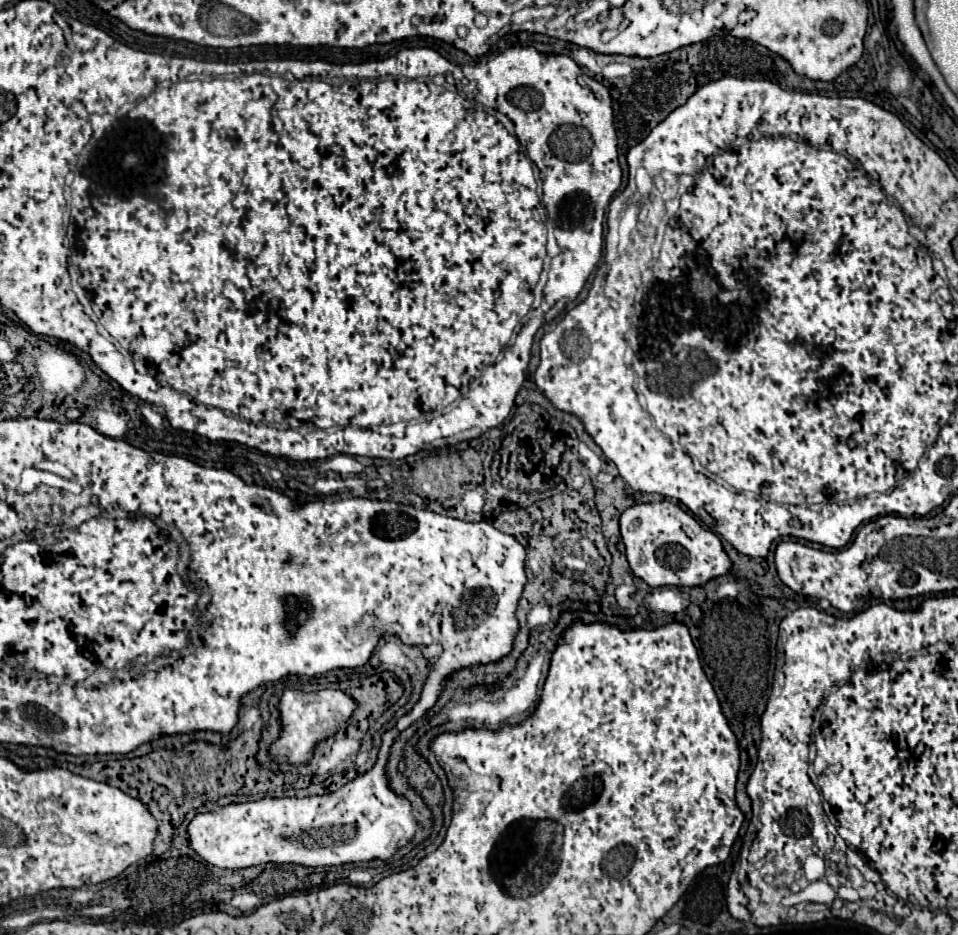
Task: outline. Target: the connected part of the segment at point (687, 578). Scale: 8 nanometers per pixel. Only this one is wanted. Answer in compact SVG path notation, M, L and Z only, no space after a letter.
M668 500L636 504L632 508L626 508L620 516L620 534L622 534L622 542L626 546L630 570L634 572L634 576L642 578L652 588L658 588L658 586L702 586L716 576L724 576L732 566L728 554L722 548L720 538L716 534L704 530L694 520L694 516L690 516L678 504L672 504Z

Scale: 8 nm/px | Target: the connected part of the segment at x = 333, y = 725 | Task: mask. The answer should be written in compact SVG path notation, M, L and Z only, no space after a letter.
M286 690L278 706L282 734L278 742L272 746L272 758L276 762L292 762L292 764L308 762L314 744L332 736L350 718L354 708L356 702L342 690L318 690L310 694L298 690Z

